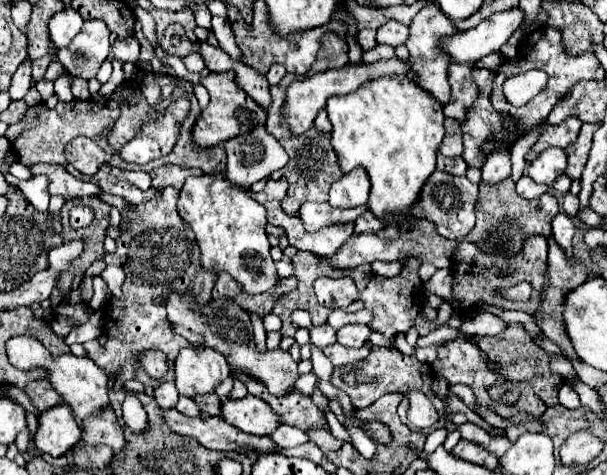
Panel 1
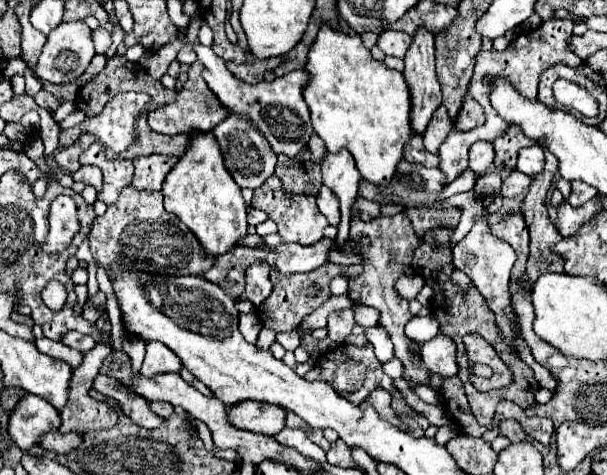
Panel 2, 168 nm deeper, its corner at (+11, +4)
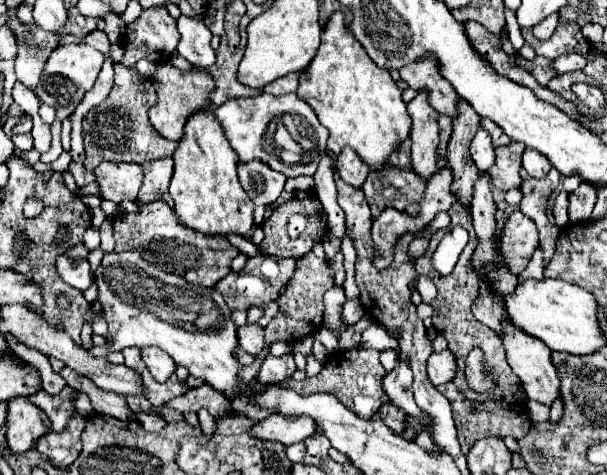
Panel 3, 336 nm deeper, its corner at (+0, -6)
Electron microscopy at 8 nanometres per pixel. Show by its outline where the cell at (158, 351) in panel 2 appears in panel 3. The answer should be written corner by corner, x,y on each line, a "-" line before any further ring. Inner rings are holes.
143,347
141,359
147,365
149,373
155,377
155,381
159,383
167,381
169,375
175,371
175,361
165,351
159,351
159,347

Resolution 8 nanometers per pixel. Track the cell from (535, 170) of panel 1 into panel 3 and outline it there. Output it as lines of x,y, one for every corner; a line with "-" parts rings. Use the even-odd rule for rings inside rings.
525,149
525,151
523,151
523,169
525,169
531,177
543,177
543,175
549,173
551,163
547,163
547,159
543,159
543,155
539,155
539,151

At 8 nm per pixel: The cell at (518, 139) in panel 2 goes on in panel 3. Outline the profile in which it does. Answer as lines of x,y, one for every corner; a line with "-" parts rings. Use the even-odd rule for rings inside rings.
511,143
507,147
497,147
495,149
495,163
491,165
491,181
497,189
509,191
509,189
519,189
521,185
521,153
523,153
523,143

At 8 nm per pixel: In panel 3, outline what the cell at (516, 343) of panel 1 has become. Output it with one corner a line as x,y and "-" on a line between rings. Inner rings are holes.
455,203
447,213
449,213
449,217
451,217
451,225
449,225
447,229
441,229
441,231
437,231
437,233
433,235
427,253
415,261
415,269
417,269
417,273
427,275
427,277
435,283
435,287
437,287
437,297
435,297
435,301
431,303
431,307
433,307
433,325
435,325
435,329
449,341
449,351
455,355
455,361
457,361
457,375
455,375
453,383
457,385
457,389
459,389
467,399
483,401
487,395
477,395
477,393
475,393
473,389
469,389
469,385
467,385
467,379
465,379
465,359
467,359
469,351
473,351
475,347
479,347
481,351
495,351
495,371
499,373
499,383
497,383
497,389
495,389
495,397
501,397
501,399
505,399
507,403
517,403
517,401
513,401
511,393
513,393
513,391
517,393
517,391
521,389
521,383
519,383
519,377
511,371
511,367
509,367
509,363
507,363
507,359
505,359
505,349
503,349
501,337
495,335
495,333
493,333
491,329
487,329
485,325
481,325
481,323
471,315
471,311
469,311
469,305
473,305
473,301
475,301
477,295
479,295
479,291
477,291
477,275
475,275
473,269
471,269
471,255
473,255
475,243
477,243
477,235
475,235
475,231
473,231
473,223
471,223
471,219
469,219
471,213
469,213
467,209
463,209
463,205
459,205
459,203
-
453,225
461,225
461,227
465,227
465,229
469,231
469,242
467,247
465,247
465,251
461,253
461,257
459,257
459,261
457,261
453,273
449,273
449,275
443,277
443,275
439,275
437,271
433,271
431,255
433,255
435,247
439,245
441,237
443,237

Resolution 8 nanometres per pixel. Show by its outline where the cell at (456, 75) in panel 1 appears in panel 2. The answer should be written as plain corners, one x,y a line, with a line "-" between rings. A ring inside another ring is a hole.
468,93
468,97
464,97
464,109
460,109
460,117
456,117
456,129
468,131
468,129
474,129
482,123
484,123
484,111
474,101
474,97

